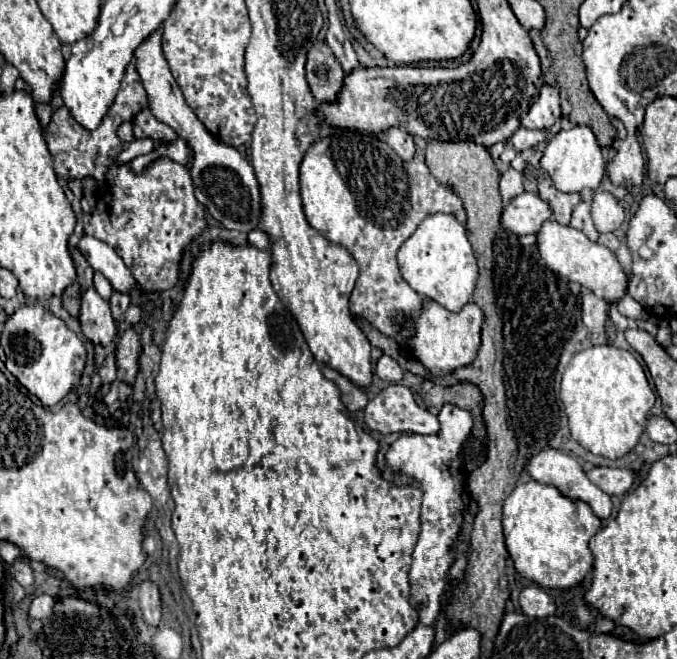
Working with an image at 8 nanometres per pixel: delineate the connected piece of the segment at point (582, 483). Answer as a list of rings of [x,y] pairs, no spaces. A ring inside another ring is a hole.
[[[545,448],[545,450],[541,450],[539,454],[535,454],[535,456],[529,460],[529,464],[527,464],[525,470],[531,474],[533,480],[543,482],[543,484],[551,484],[551,486],[559,488],[559,492],[561,492],[563,496],[567,496],[567,498],[571,498],[571,500],[587,502],[587,504],[591,506],[593,514],[595,514],[601,522],[605,522],[605,520],[611,518],[611,512],[613,512],[611,496],[605,494],[603,490],[599,490],[599,486],[595,486],[595,484],[587,478],[587,474],[583,472],[581,464],[579,464],[577,458],[573,458],[571,454],[559,452],[559,450],[555,450],[555,448]]]

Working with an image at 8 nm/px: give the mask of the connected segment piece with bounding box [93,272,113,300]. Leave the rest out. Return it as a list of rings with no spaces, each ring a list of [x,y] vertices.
[[[95,272],[95,278],[93,278],[93,284],[95,284],[95,290],[97,290],[99,294],[101,294],[101,298],[109,300],[109,296],[111,296],[113,288],[111,288],[111,284],[107,282],[107,278],[103,278],[103,274]]]

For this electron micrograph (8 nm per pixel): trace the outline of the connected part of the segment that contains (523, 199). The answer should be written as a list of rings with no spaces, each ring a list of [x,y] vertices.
[[[521,194],[513,198],[505,208],[501,216],[503,228],[515,232],[517,236],[537,234],[539,226],[551,218],[551,206],[539,198],[539,194]]]

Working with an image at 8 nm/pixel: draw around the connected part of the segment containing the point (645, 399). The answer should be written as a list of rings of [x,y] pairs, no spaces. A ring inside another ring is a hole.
[[[593,346],[573,356],[563,372],[561,402],[569,418],[571,438],[585,450],[605,458],[621,458],[631,452],[643,434],[655,394],[635,356],[615,346]]]

